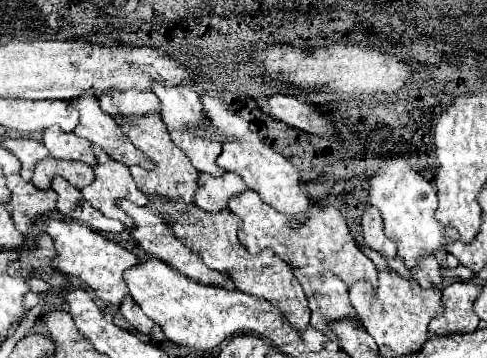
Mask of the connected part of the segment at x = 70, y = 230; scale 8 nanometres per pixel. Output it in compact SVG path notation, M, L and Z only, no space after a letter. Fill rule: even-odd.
M47 217L45 221L45 231L53 237L57 257L53 259L53 267L63 271L65 275L71 277L81 277L81 281L97 293L97 297L109 305L119 307L129 295L127 283L123 279L123 271L139 265L139 257L133 255L131 251L123 249L121 245L105 239L103 235L95 233L93 229L87 229L87 225L79 225L77 221L65 221L57 217Z

